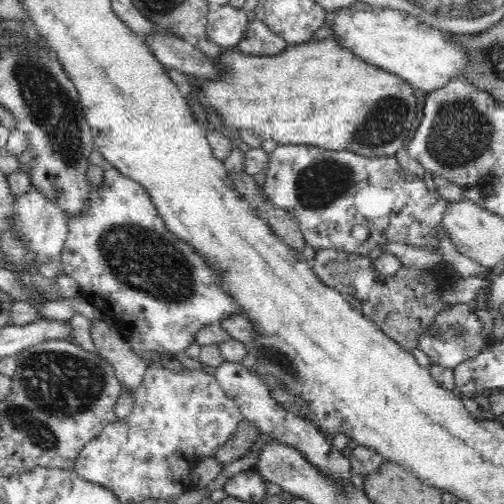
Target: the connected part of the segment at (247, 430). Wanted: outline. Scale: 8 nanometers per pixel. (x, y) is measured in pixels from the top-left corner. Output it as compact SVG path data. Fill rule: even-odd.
M243 419L239 422L236 431L228 438L228 442L224 442L222 446L218 446L211 458L214 458L221 464L238 460L256 442L256 438L260 434L261 432L254 424L251 424L248 419Z

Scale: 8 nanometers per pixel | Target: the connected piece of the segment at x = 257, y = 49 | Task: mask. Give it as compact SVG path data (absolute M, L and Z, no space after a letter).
M254 18L250 20L240 42L238 49L245 50L246 54L252 55L272 55L284 50L289 43L281 36L274 34L264 22L257 22Z

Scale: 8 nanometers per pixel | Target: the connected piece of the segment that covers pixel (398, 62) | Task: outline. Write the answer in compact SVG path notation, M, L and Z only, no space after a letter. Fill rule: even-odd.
M356 1L352 6L326 13L332 14L330 39L336 39L340 47L352 51L362 61L396 74L413 88L430 92L448 84L450 79L457 78L468 60L464 49L452 43L448 33L420 23L415 16L402 11Z

